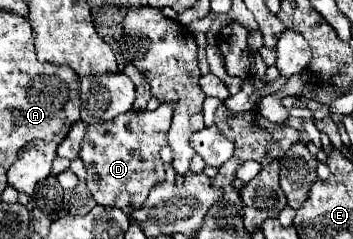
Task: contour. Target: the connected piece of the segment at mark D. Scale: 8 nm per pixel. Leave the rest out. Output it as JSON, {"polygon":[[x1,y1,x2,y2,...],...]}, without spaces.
{"polygon":[[164,102,152,112,126,112,118,114,110,122,88,126,88,132,82,140,80,158,84,160,88,172,86,184,98,204,118,206,126,214,132,214,142,208,148,192,158,182,164,182,160,148,166,146,166,132,170,128,174,108,174,102]]}

